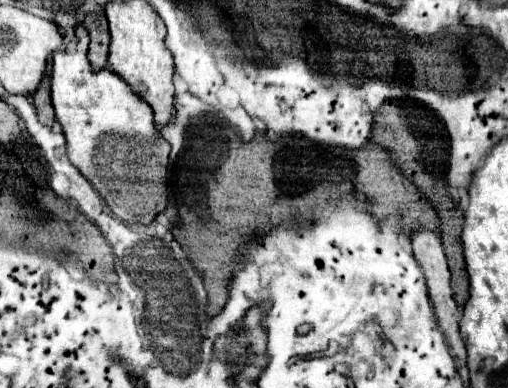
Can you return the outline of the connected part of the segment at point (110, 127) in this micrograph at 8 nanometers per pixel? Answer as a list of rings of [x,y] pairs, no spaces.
[[[80,25],[76,29],[78,45],[74,53],[54,53],[52,59],[52,105],[57,120],[68,143],[68,159],[74,167],[80,169],[80,173],[92,183],[92,187],[100,193],[100,197],[106,201],[106,205],[112,209],[112,213],[126,221],[126,223],[142,223],[150,225],[158,213],[162,213],[168,205],[168,189],[166,189],[166,167],[168,167],[168,155],[170,145],[164,141],[160,131],[154,125],[152,111],[148,103],[142,103],[118,75],[110,73],[108,69],[92,73],[88,63],[88,33]]]

